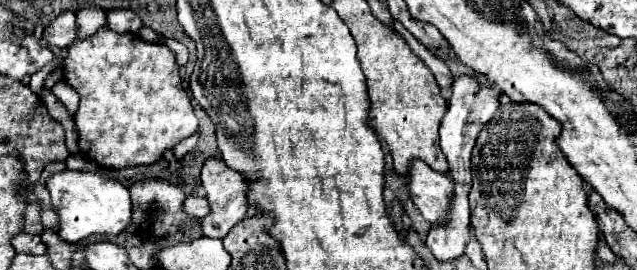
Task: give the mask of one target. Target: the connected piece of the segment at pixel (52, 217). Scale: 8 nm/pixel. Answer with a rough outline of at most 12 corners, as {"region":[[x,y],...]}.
{"region":[[44,205],[42,225],[44,229],[60,231],[60,219],[52,205]]}

